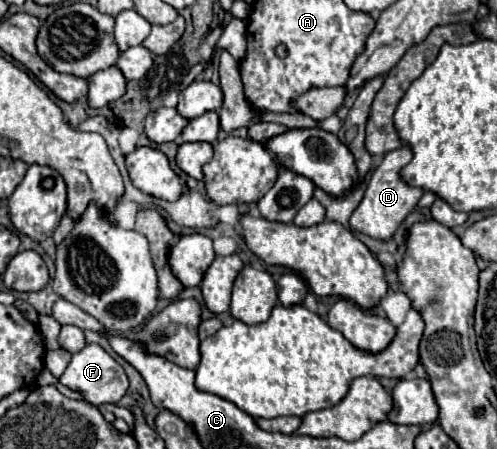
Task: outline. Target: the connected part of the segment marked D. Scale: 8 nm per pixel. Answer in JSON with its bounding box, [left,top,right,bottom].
[350,146,422,240]

